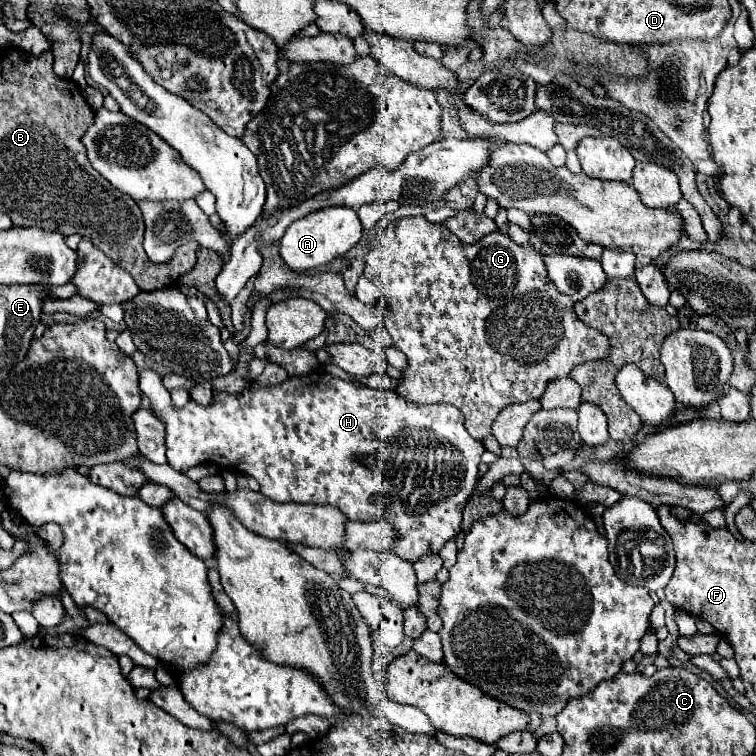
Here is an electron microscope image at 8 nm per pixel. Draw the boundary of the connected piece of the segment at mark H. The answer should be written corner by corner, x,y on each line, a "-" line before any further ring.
145,367
139,371
139,387
143,391
145,397
151,399
151,407
155,409
155,413
159,413
159,417
163,417
165,425
167,425
167,459
169,465
173,469
185,471
189,467
201,465
201,463
215,463
223,469
231,469
237,473
247,473
251,477
255,477
261,485
261,493
273,501
279,503
319,503
319,505
333,505
337,509
341,509
351,521
377,521
377,519
385,519
391,525
397,527
399,531
399,545
395,545
393,553
399,553
399,557
407,559
409,563
417,561
419,557
423,557
427,551
439,553
439,549
443,547
443,543
451,537
457,537
459,527
461,527
461,511
469,499
469,495
475,489
477,483
477,465
481,461
481,455
485,451
483,443
473,439
467,429
465,429
465,421
463,421
463,413
453,407
453,405
445,405
445,403
433,403
433,405
417,405
417,403
409,403
403,397
399,397
395,391
385,391
385,389
375,389
369,385
363,385
359,381
343,381
337,377
331,377
325,371
313,371
301,377
289,377
283,385
277,385
275,389
259,389
257,383
251,383
251,387
247,387
241,393
221,393
221,391
213,391
213,403
203,407
195,401
187,403
183,409
175,409
171,405
171,397
169,391
163,387
161,375
151,369

